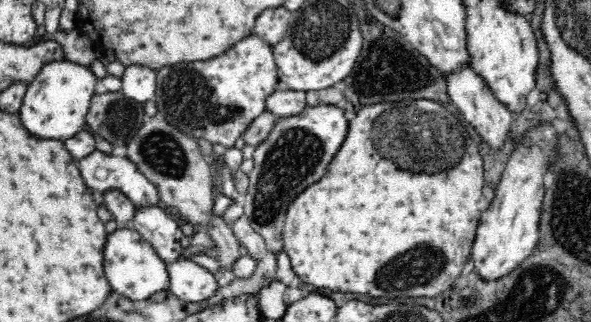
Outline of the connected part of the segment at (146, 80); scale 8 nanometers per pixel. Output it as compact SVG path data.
M139 65L127 66L122 75L121 91L145 105L146 101L156 99L157 72Z

